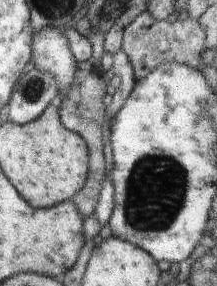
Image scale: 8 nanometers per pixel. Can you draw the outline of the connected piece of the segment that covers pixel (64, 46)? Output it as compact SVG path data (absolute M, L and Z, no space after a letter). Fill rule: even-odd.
M45 28L33 40L33 67L54 75L61 98L76 73L76 59L69 50L69 40L62 30Z

